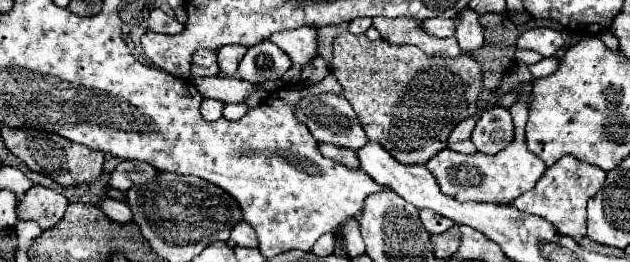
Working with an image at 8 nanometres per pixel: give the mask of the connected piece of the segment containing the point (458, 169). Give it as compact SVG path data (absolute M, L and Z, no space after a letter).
M527 95L521 97L511 109L509 109L514 123L514 139L513 143L505 149L505 151L499 151L497 155L487 155L487 153L473 153L473 155L463 155L463 153L455 153L453 149L443 149L439 151L435 157L431 157L427 161L427 169L433 173L433 177L437 179L441 191L457 201L489 201L489 203L511 203L515 197L519 197L521 193L529 191L535 187L537 179L545 173L545 163L533 155L527 145L525 145L525 123L527 123Z

